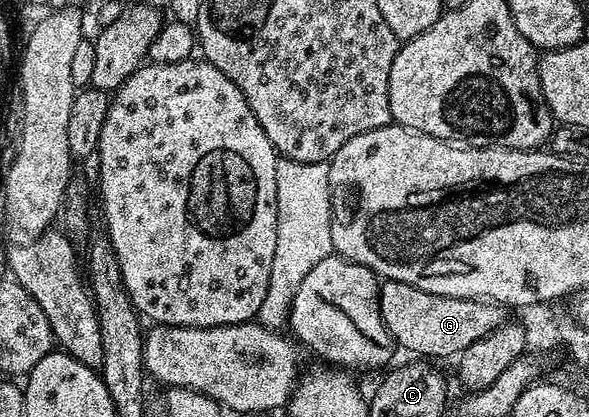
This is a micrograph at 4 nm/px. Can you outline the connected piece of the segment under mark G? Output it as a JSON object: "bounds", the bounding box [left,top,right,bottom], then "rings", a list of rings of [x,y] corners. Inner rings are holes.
{"bounds":[379,281,505,360],"rings":[[[384,281],[379,288],[379,311],[381,312],[381,320],[385,324],[385,328],[391,334],[394,345],[396,347],[404,346],[407,350],[412,350],[412,355],[422,356],[427,360],[435,360],[431,358],[447,358],[458,356],[463,353],[465,348],[469,348],[469,344],[473,344],[473,340],[481,340],[481,336],[485,336],[500,326],[505,320],[504,307],[478,298],[450,298],[449,296],[437,296],[425,292],[416,286],[410,286],[404,282]]]}

